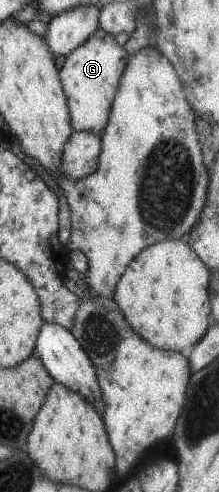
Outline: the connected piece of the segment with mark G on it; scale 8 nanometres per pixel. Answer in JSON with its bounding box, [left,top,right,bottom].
[58,28,128,134]

